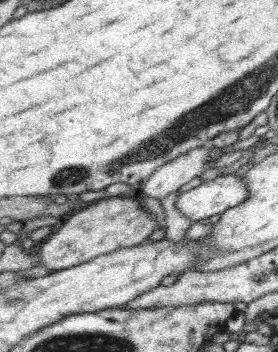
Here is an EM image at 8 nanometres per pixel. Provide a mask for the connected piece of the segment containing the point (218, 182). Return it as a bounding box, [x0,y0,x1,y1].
[175,173,248,222]

